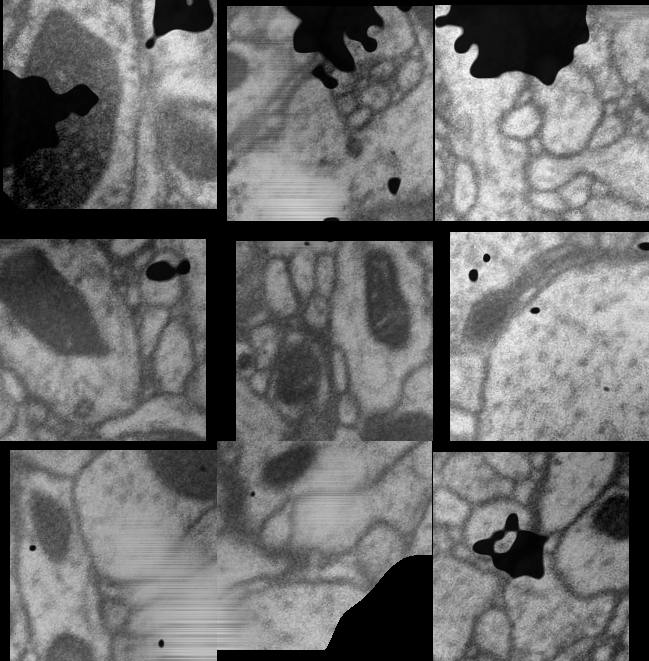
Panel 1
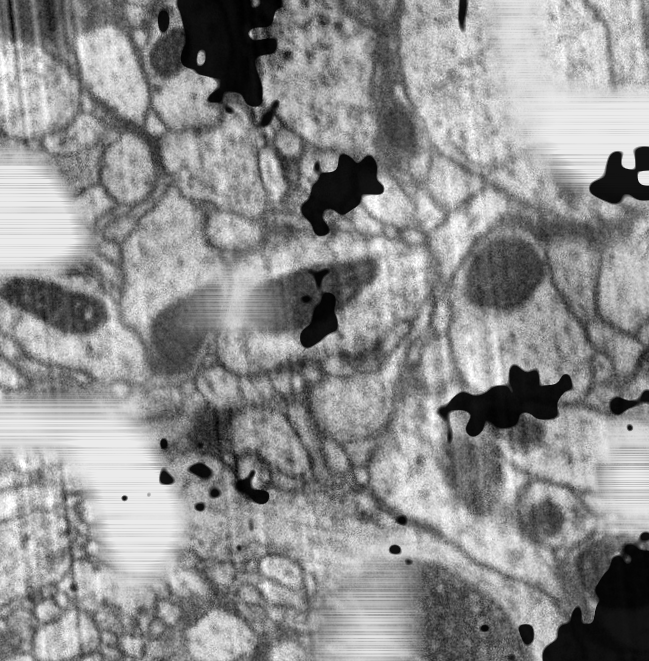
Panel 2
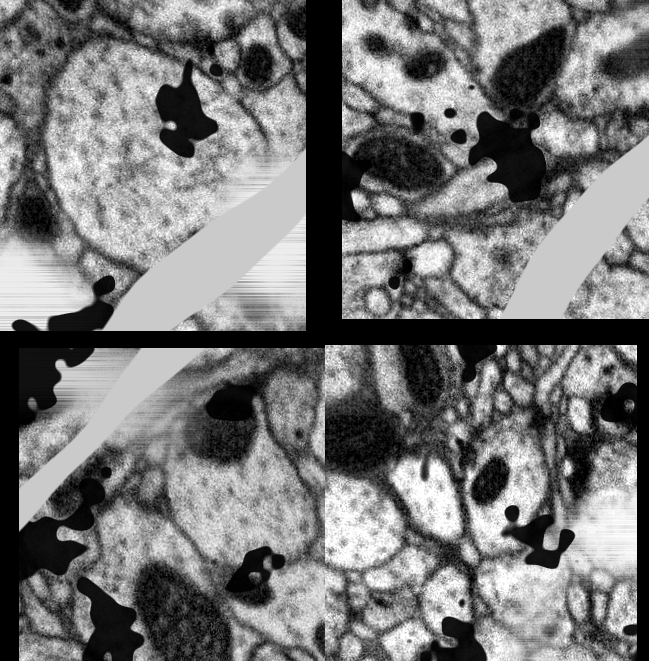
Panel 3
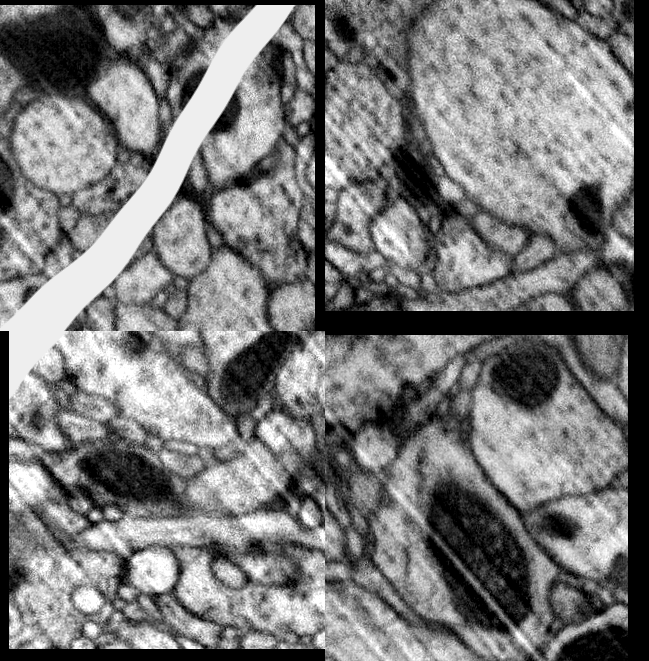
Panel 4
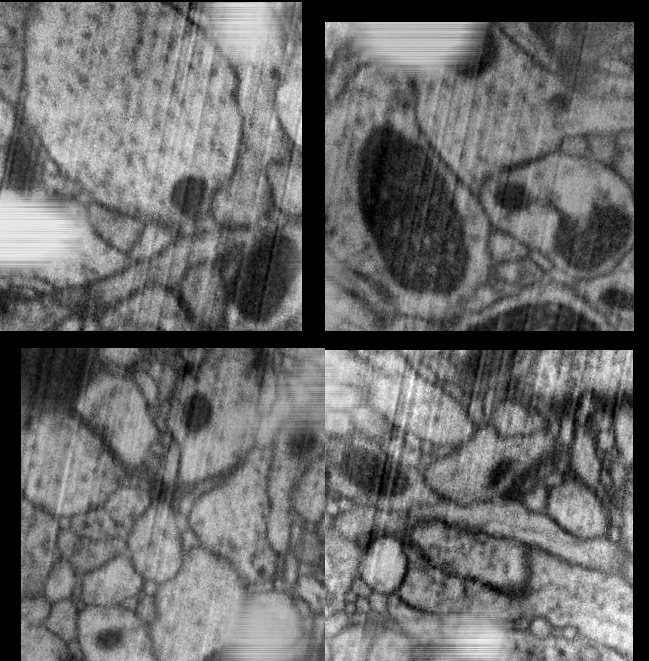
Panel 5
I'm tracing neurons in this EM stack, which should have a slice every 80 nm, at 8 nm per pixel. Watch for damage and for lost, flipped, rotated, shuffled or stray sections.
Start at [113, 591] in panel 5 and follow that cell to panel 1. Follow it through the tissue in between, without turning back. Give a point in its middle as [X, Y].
[445, 509]

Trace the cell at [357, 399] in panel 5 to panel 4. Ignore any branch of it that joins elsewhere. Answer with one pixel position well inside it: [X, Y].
[95, 408]

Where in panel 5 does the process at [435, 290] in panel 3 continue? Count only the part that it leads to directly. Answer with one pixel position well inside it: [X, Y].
[428, 629]

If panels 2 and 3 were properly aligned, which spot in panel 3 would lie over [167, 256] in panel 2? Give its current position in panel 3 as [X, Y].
[507, 8]

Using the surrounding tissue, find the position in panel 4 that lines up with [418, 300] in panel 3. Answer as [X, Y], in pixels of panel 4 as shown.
[132, 607]

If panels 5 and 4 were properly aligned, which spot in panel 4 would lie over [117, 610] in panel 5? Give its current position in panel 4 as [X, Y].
[154, 307]

